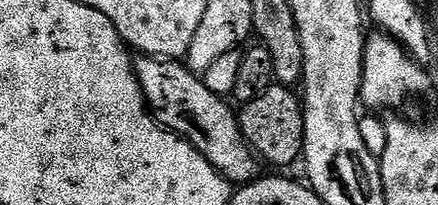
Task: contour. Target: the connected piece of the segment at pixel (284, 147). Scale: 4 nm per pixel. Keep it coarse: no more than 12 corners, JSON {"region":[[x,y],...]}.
{"region":[[273,83],[239,109],[261,161],[292,164],[304,151],[304,106]]}

